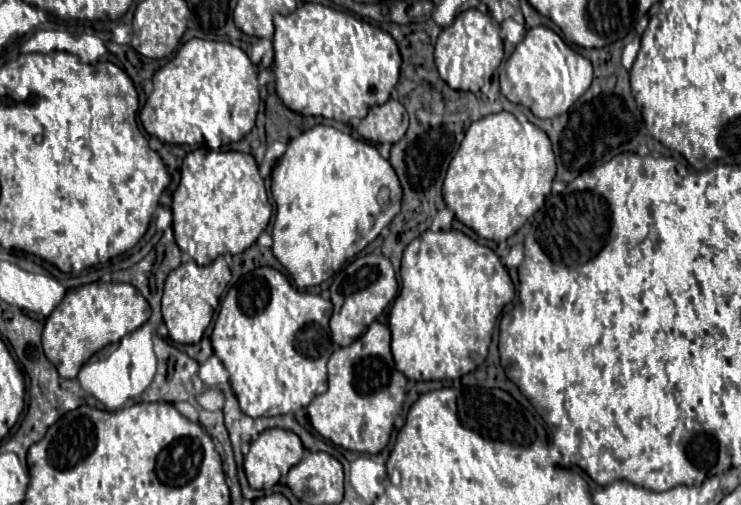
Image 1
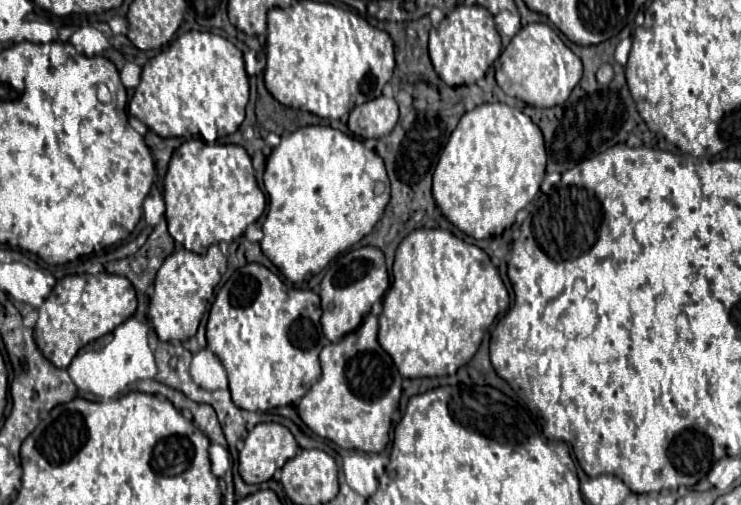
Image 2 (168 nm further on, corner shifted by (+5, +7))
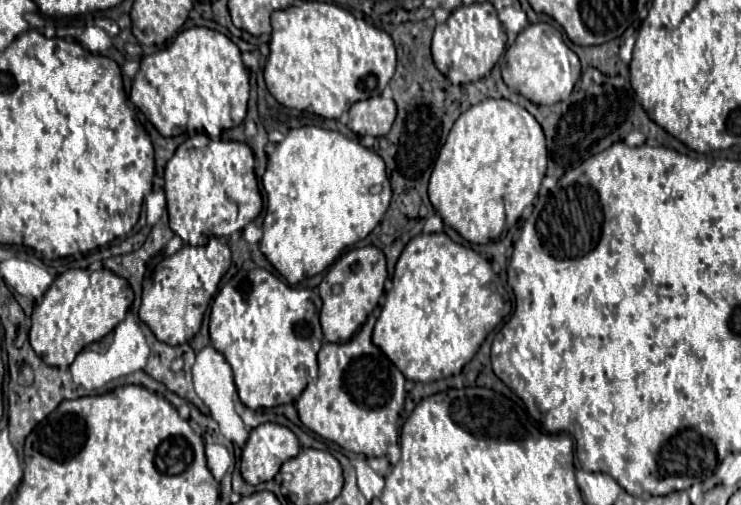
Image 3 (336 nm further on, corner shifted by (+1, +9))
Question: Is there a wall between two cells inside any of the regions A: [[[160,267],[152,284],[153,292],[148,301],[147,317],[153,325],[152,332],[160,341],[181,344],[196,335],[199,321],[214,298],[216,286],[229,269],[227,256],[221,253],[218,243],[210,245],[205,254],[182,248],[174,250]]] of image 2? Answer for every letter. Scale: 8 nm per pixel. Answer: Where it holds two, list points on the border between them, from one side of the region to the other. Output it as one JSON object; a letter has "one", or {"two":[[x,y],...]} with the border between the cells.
{"A":"one"}

